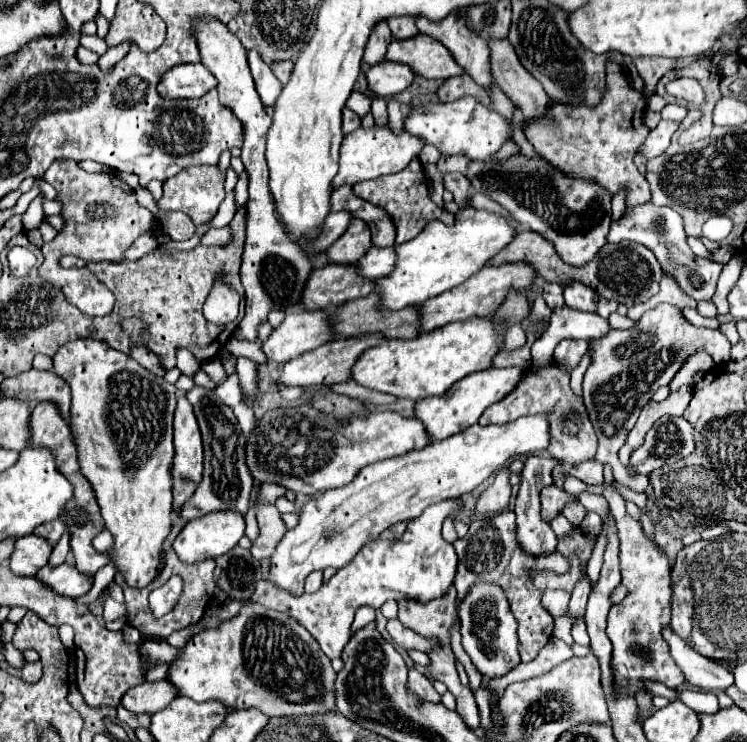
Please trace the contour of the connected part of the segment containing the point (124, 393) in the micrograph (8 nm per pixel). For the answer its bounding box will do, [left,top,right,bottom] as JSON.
[53,339,177,589]

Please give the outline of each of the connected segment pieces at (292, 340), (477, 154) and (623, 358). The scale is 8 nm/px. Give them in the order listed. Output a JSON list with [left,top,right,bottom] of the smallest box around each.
[[261,311,331,363],[403,97,509,159],[583,303,731,493]]

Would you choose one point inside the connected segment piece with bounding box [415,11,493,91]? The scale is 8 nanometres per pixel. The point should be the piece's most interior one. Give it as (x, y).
(472, 54)

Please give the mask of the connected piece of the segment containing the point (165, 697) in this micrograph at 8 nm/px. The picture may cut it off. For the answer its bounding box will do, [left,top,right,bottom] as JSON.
[121,679,177,715]

